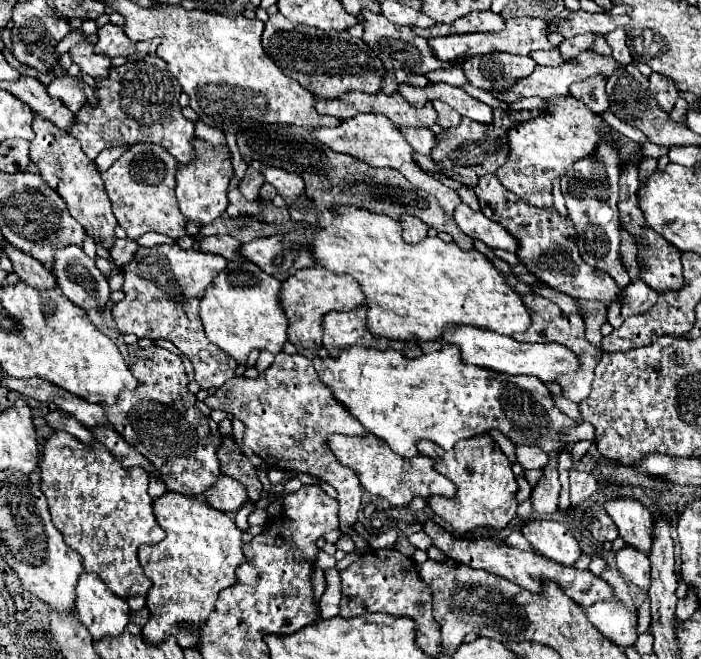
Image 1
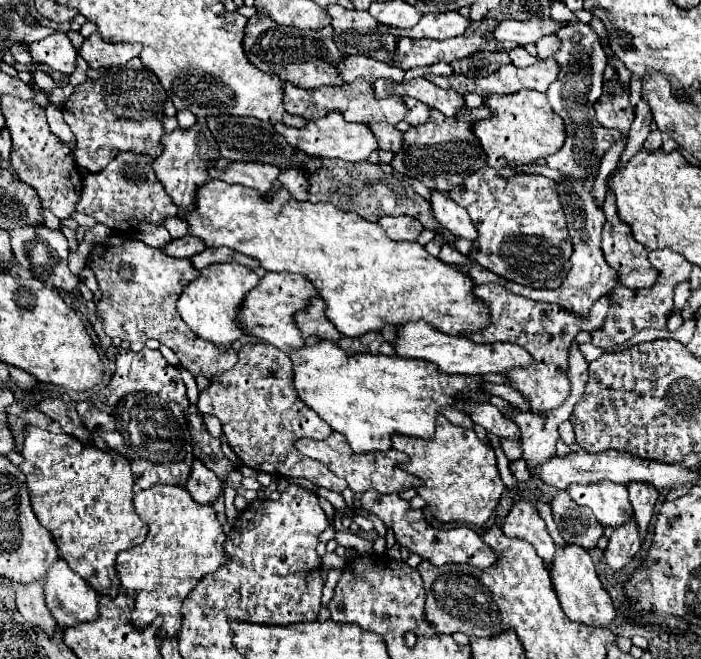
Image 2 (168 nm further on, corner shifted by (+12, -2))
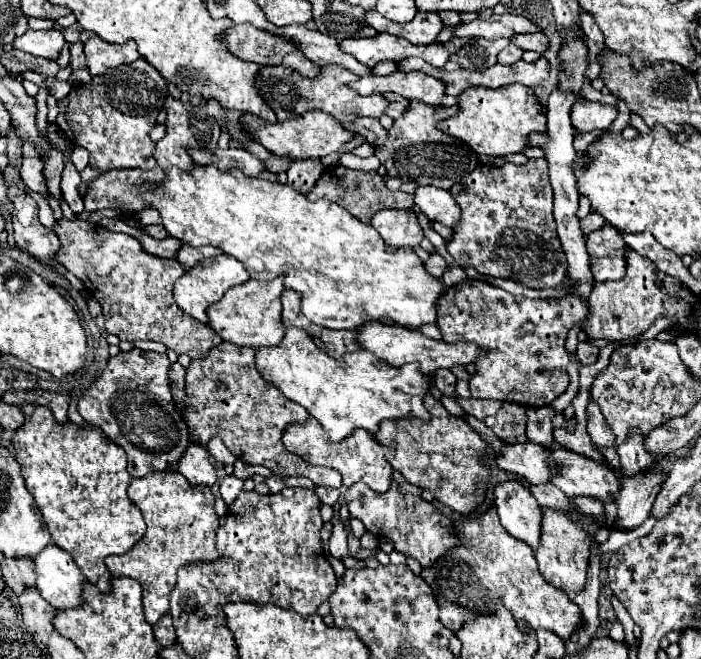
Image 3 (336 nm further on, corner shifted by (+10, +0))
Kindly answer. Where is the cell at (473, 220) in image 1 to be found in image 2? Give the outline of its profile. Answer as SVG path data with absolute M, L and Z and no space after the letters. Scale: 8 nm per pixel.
M434 191L430 195L430 207L432 207L434 219L444 229L448 229L452 235L464 237L468 241L476 239L478 233L476 233L476 227L472 225L472 221L468 219L468 213L458 203L454 203L450 197Z

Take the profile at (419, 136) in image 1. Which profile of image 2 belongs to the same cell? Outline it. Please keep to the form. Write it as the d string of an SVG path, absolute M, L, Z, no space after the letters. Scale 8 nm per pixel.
M370 123L370 131L374 133L378 147L384 151L400 151L402 149L402 133L394 125L386 123Z

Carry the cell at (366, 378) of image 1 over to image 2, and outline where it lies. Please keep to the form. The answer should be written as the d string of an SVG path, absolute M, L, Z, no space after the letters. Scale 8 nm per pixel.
M332 341L304 345L300 351L294 351L290 359L298 397L306 407L312 407L332 431L342 433L356 453L388 451L392 447L392 433L432 439L440 407L452 407L458 393L476 403L488 401L488 395L480 391L480 375L444 375L428 361L370 353L346 355Z

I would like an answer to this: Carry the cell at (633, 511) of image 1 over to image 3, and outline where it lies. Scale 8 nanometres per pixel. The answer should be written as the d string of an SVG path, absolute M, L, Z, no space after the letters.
M552 443L550 449L554 449L558 465L562 465L562 473L554 477L552 483L568 497L594 497L604 505L618 499L620 479L612 469L606 469L556 443Z

